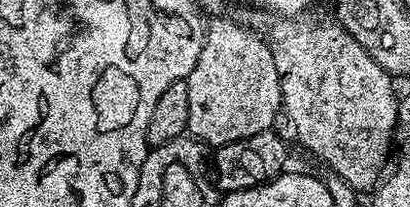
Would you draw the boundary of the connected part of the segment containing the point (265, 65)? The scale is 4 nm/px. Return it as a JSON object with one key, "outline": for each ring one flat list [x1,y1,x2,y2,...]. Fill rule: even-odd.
{"outline":[[215,17,205,26,200,59,196,59,196,67,192,67,185,83,188,87,186,133,207,147,236,143,273,130,274,120,283,112,282,82,278,79,276,63,272,63,269,44,255,30,228,18]]}

